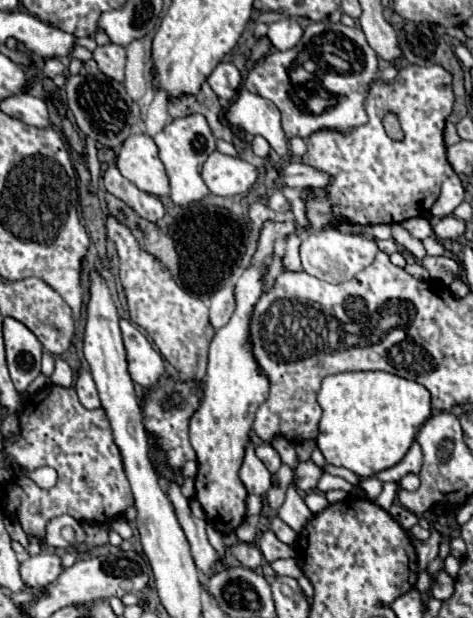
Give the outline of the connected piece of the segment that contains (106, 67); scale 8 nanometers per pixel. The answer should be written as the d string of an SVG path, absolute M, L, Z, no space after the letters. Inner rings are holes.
M117 44L97 46L93 50L93 58L105 76L117 82L123 82L125 78L125 48L123 46L117 46Z

